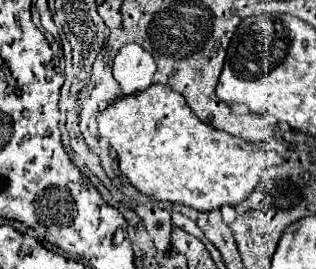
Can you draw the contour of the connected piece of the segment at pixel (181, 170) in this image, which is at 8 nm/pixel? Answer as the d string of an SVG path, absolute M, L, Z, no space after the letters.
M151 84L139 94L121 96L97 114L97 124L99 136L117 152L121 172L139 192L201 212L245 200L265 168L281 162L269 146L247 142L199 120L185 98L167 84Z

